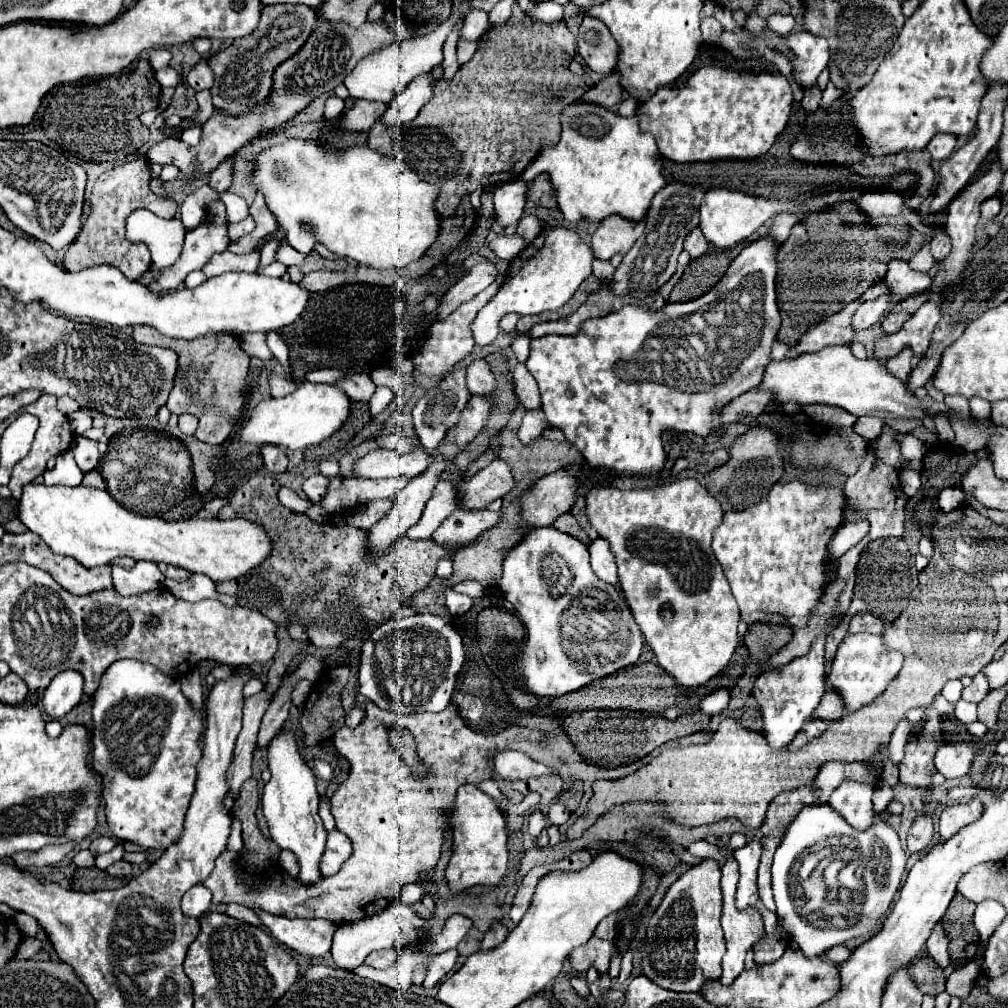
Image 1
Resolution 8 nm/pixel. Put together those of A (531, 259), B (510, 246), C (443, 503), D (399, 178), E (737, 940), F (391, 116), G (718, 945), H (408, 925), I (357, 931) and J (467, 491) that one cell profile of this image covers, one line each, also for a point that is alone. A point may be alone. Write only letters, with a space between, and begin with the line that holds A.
A
B
C
D
E
F
G
H I
J

